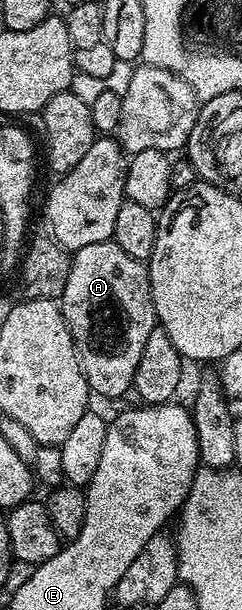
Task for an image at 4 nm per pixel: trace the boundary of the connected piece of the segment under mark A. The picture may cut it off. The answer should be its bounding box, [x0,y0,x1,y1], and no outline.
[61,241,157,399]

